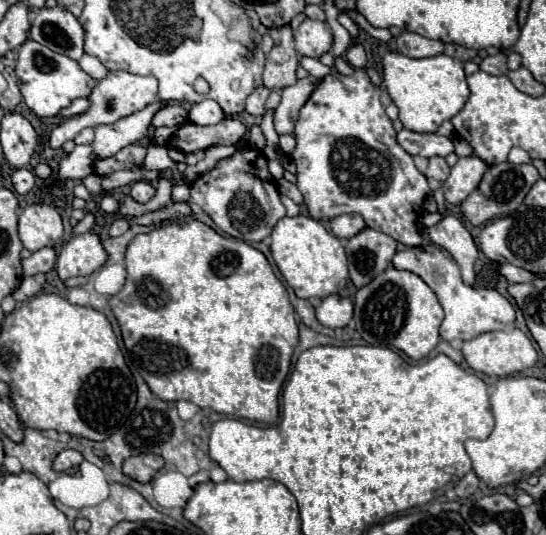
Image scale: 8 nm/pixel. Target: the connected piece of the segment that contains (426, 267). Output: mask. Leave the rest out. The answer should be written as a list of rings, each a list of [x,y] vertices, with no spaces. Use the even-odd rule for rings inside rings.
[[[418,245],[418,247],[402,249],[394,255],[392,265],[396,269],[416,273],[436,293],[436,297],[446,313],[446,317],[440,325],[440,337],[444,341],[454,341],[454,339],[466,341],[466,339],[478,337],[484,331],[504,329],[506,325],[516,321],[516,311],[506,297],[502,297],[496,289],[466,285],[460,277],[460,269],[458,269],[456,261],[450,255],[442,253],[436,245]]]

